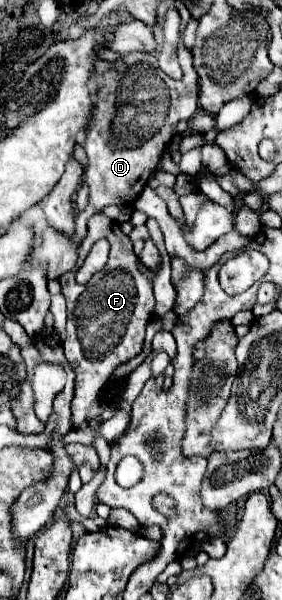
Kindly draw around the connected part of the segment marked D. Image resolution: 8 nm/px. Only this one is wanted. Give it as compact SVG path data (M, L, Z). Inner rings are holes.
M184 43L178 45L178 59L182 67L182 79L174 81L170 79L156 63L138 61L134 65L126 65L124 57L114 61L114 69L104 75L104 85L96 93L96 105L92 113L90 127L86 131L86 141L84 149L88 155L88 177L86 183L90 187L90 203L84 211L76 215L76 233L72 239L66 239L64 235L58 235L56 231L52 235L42 235L42 241L34 247L32 251L32 263L34 265L44 265L46 263L46 279L60 279L66 271L74 269L76 265L76 251L78 243L82 241L82 235L86 235L86 221L94 215L100 213L102 207L106 205L126 205L130 207L132 201L142 193L142 189L148 183L148 177L156 171L160 157L168 149L172 137L176 135L176 123L182 119L190 119L196 109L198 109L198 75L192 67L192 53L184 47Z

